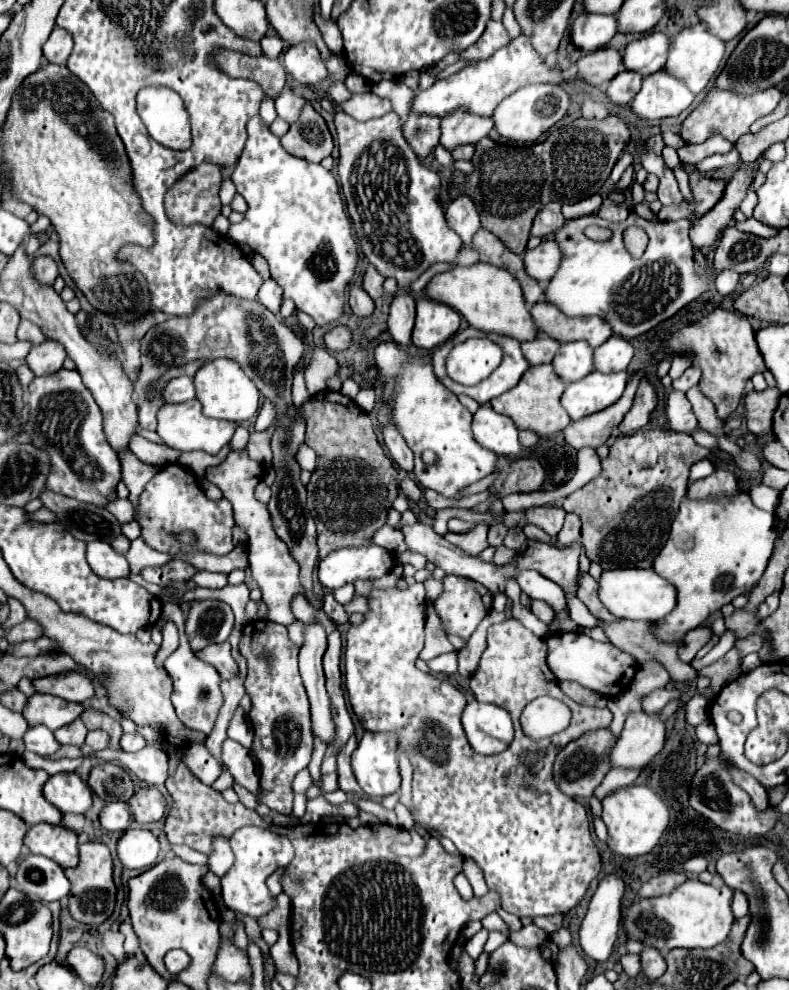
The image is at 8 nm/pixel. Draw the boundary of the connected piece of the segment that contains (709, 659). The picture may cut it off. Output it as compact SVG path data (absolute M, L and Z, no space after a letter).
M726 629L724 635L720 635L720 641L718 641L702 659L694 659L694 661L692 661L694 669L700 671L702 667L706 667L706 665L714 663L716 659L720 659L724 653L728 653L728 651L734 647L734 641L736 641L736 633L730 631L730 629Z

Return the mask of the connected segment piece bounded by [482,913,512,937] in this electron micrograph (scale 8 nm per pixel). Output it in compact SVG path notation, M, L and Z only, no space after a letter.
M490 913L488 917L484 917L484 919L482 919L482 927L488 929L488 931L500 931L500 933L504 933L506 937L512 935L512 933L510 933L510 927L498 917L498 913Z

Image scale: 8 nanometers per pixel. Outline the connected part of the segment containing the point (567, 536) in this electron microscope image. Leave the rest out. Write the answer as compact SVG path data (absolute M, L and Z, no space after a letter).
M568 513L566 521L564 521L564 527L562 527L562 531L557 536L558 545L565 547L578 542L578 539L581 537L581 525L582 523L578 515Z

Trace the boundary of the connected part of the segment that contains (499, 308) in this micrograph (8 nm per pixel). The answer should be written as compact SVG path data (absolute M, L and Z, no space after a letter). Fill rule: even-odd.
M474 263L470 267L454 267L452 271L436 275L426 287L428 297L448 307L456 309L472 327L484 333L510 335L518 341L532 341L538 335L538 329L530 317L530 311L524 303L520 283L512 273L488 263Z

